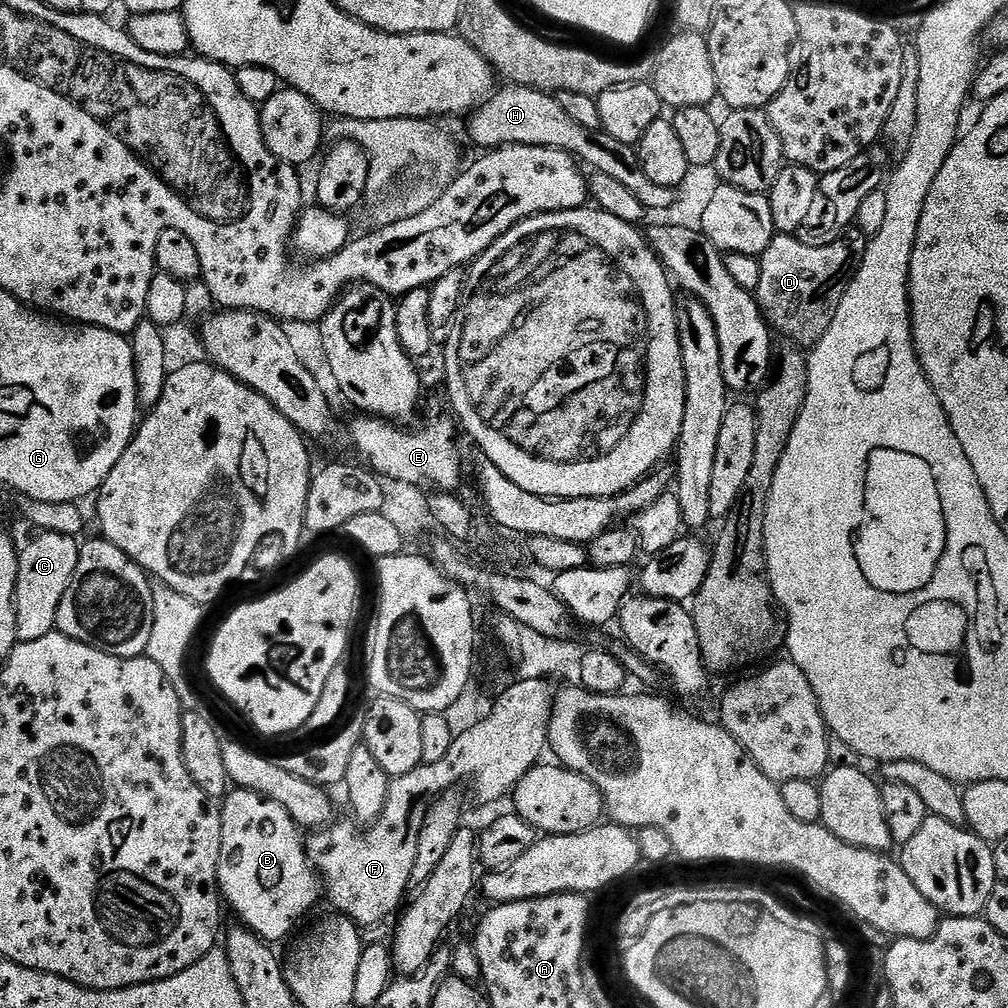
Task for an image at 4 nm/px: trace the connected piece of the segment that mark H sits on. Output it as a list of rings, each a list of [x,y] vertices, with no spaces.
[[[504,86],[493,91],[492,95],[467,117],[468,136],[477,144],[480,150],[495,150],[521,144],[522,146],[542,146],[557,148],[576,157],[577,161],[589,164],[596,174],[610,174],[619,184],[626,186],[644,209],[661,209],[670,207],[677,198],[677,189],[658,186],[650,182],[640,168],[638,152],[633,145],[618,142],[618,138],[610,138],[603,130],[585,130],[572,121],[562,110],[559,99],[536,88],[521,88],[519,86]]]

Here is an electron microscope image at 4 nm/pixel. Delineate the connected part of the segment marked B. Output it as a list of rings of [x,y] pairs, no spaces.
[[[236,788],[229,791],[228,795],[222,801],[220,808],[220,817],[222,818],[222,850],[220,851],[220,865],[216,871],[216,883],[218,891],[222,897],[223,903],[228,904],[236,911],[236,916],[243,927],[249,928],[255,936],[269,942],[277,942],[276,940],[284,940],[296,927],[300,924],[300,919],[315,906],[319,900],[322,900],[322,885],[320,877],[316,874],[316,869],[312,867],[308,860],[308,850],[306,847],[305,837],[302,835],[301,829],[297,828],[292,815],[286,810],[282,810],[282,806],[278,806],[278,802],[270,802],[264,796],[260,796],[257,792],[247,792],[244,788]]]

